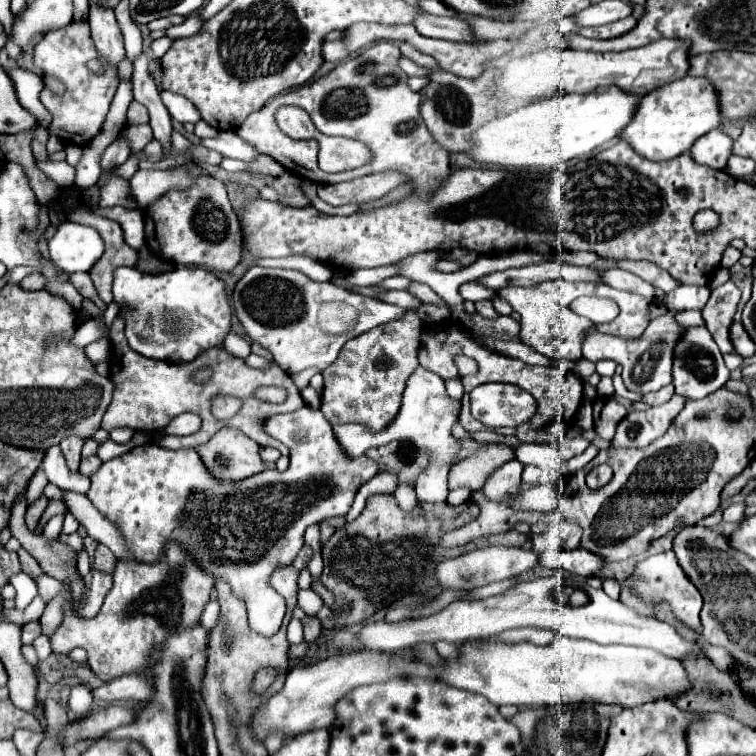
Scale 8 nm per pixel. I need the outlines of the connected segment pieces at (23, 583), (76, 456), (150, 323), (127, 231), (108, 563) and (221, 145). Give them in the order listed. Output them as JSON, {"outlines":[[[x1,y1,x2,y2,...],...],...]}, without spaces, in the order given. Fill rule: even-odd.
{"outlines":[[[16,573,10,577,10,585,16,589,16,607,24,609,36,597,36,583,26,573]],[[66,437,60,441,60,447,66,459,66,463,69,469,72,471,78,471,78,463,80,463,80,451,82,451,82,445,86,443,84,437]],[[120,267,114,271,112,295,126,321,124,333,128,345,150,359,168,363,192,361,200,353,220,345,230,331,230,305,224,283,202,267,176,267,160,275]],[[108,207,108,209,98,209,96,211,102,217,108,217,116,223,120,223,124,231,124,241,132,249,140,249,144,245,144,215,142,211,132,211,132,209,122,209,122,207]],[[98,545,96,547,96,555,94,555,94,567,98,571,112,573,114,563,116,563,116,557,110,553,110,549,106,549,106,545]],[[230,130,220,131,216,139,202,139,200,145,212,151,218,151,226,158,252,161,254,157,258,157,258,151,254,151,246,141,242,141,242,138]]]}

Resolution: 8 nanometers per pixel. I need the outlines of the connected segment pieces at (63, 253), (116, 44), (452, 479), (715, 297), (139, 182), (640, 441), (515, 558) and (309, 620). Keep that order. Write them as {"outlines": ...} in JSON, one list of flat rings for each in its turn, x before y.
{"outlines":[[[62,221,48,241,48,249,52,263,60,271,90,271,102,255,102,239,92,227]],[[92,3,88,11,88,23,100,55,112,65,118,65,118,61,122,61,126,53,124,53,124,39,122,39,122,31,118,29,114,9]],[[498,443,488,445,480,449,480,453,452,465,448,475,448,489,452,491,458,487,482,487,488,473,510,459,514,459,514,451,510,447]],[[726,281,724,285,720,285,712,291,706,307,702,309,706,327,712,333,714,341,718,343,722,353,732,353,728,329,730,329,732,317,736,313,738,301,740,301,740,289,732,281]],[[136,171,130,179,130,193,144,211,152,201,164,195,168,189,184,189,192,181,186,171]],[[672,395,664,405,648,407,646,411,630,411,616,429,612,447,646,447,654,439,662,437,672,419,682,411,684,397]],[[488,545,482,549,474,549,456,559,446,559,436,567,436,579,444,589,474,589,492,581,502,581,516,577,538,563,536,553,526,551,522,547,504,547,504,545]],[[306,617,304,621,304,641,306,643,310,643,310,641,314,641,314,639,318,639,318,635,320,635,320,621,316,619,316,617]]]}

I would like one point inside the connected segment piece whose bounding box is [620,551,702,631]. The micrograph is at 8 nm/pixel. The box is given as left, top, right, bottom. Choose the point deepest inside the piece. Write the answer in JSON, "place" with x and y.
{"place":[659,579]}

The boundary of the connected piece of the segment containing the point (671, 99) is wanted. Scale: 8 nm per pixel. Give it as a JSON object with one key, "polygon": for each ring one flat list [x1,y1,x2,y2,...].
{"polygon":[[684,77,646,93,638,103,634,121,630,121,628,129,618,137,648,161,668,161,686,153,700,135,716,129,718,125,720,111,716,89,704,77]]}

